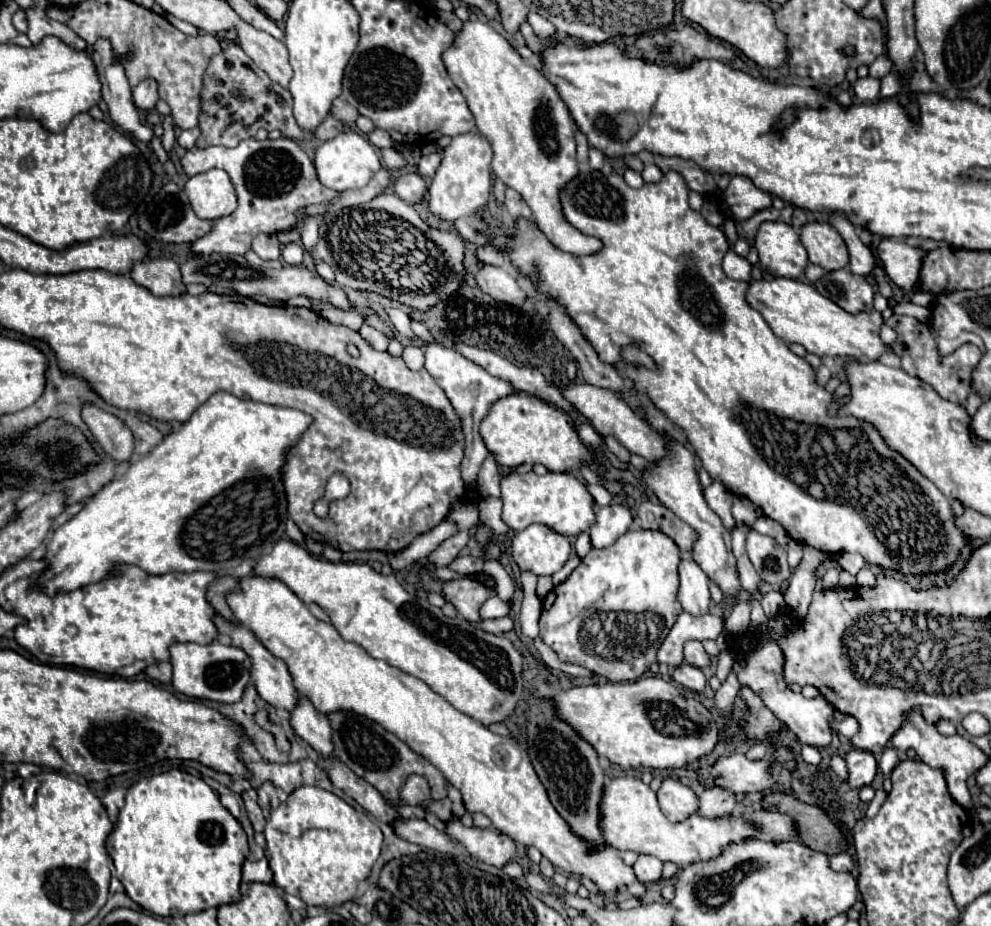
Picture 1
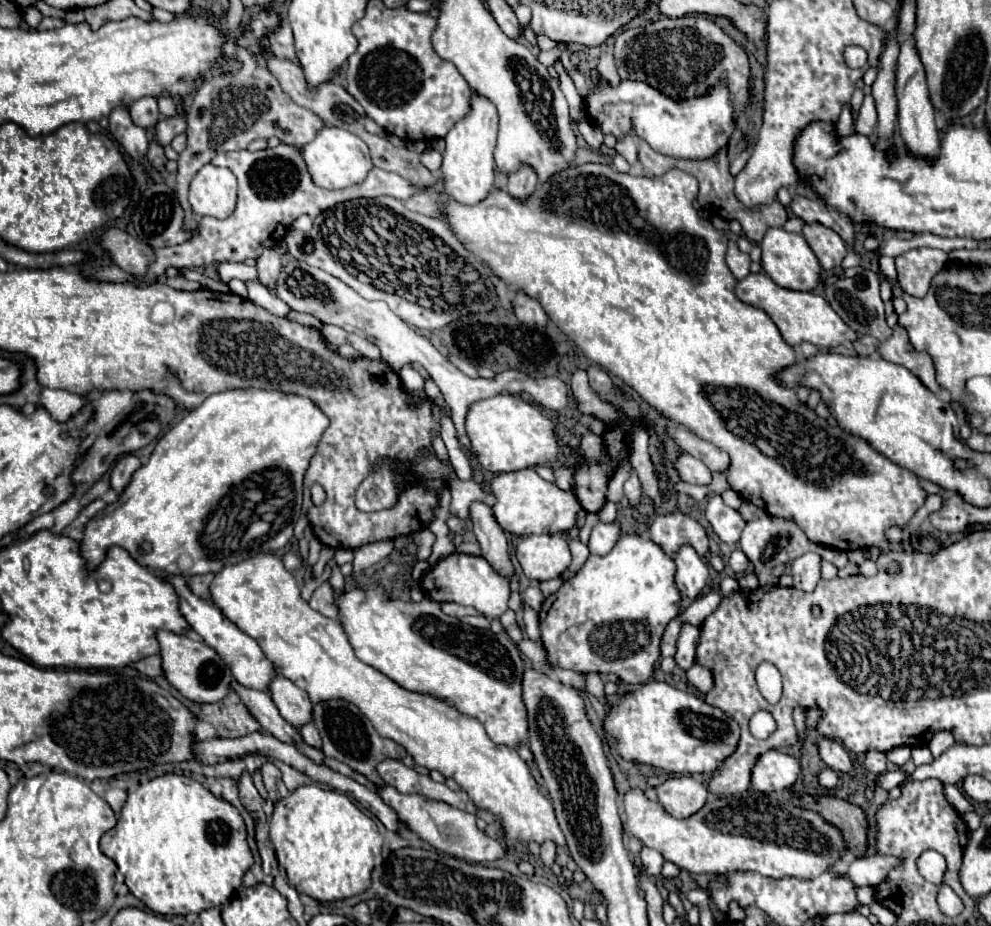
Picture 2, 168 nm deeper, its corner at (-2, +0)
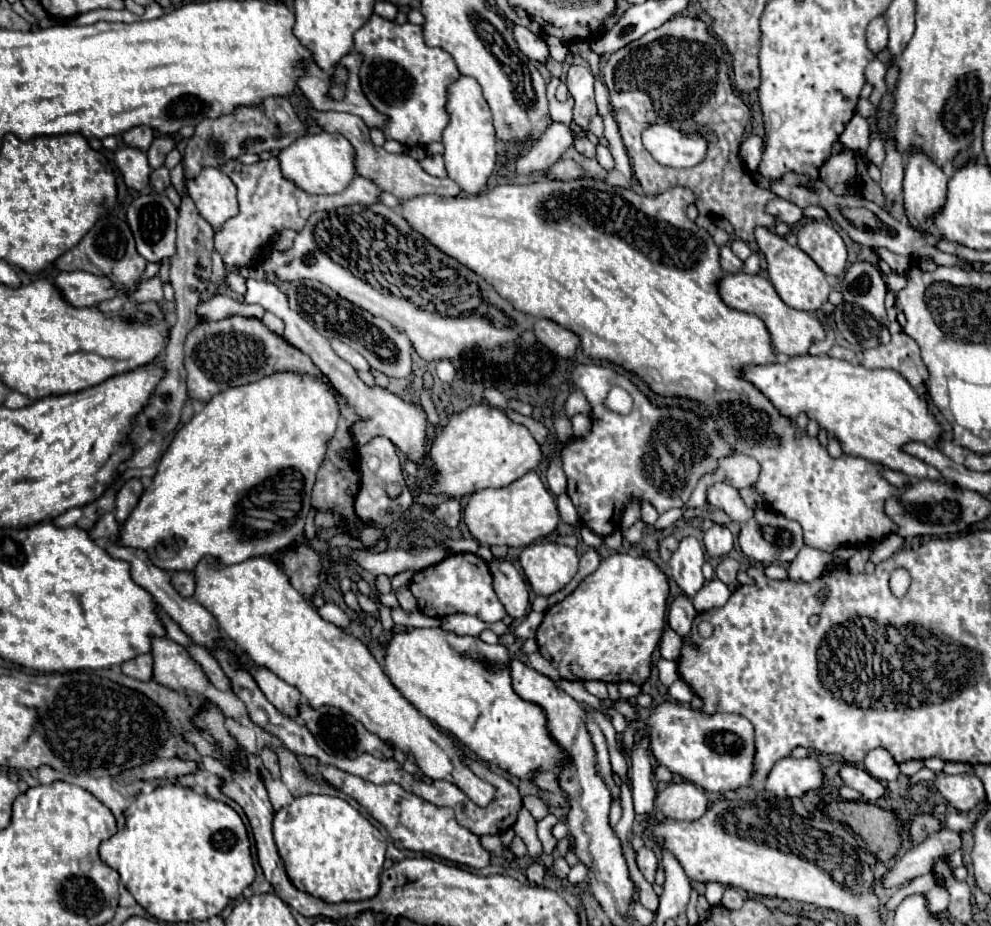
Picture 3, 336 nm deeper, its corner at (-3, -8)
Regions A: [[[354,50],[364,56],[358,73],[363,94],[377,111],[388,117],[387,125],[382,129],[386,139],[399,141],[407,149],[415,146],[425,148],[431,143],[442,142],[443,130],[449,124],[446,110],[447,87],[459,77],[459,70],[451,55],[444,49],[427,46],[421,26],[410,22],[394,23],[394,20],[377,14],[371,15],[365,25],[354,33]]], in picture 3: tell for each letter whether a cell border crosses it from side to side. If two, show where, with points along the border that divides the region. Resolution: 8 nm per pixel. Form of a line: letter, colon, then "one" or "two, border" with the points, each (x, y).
A: one

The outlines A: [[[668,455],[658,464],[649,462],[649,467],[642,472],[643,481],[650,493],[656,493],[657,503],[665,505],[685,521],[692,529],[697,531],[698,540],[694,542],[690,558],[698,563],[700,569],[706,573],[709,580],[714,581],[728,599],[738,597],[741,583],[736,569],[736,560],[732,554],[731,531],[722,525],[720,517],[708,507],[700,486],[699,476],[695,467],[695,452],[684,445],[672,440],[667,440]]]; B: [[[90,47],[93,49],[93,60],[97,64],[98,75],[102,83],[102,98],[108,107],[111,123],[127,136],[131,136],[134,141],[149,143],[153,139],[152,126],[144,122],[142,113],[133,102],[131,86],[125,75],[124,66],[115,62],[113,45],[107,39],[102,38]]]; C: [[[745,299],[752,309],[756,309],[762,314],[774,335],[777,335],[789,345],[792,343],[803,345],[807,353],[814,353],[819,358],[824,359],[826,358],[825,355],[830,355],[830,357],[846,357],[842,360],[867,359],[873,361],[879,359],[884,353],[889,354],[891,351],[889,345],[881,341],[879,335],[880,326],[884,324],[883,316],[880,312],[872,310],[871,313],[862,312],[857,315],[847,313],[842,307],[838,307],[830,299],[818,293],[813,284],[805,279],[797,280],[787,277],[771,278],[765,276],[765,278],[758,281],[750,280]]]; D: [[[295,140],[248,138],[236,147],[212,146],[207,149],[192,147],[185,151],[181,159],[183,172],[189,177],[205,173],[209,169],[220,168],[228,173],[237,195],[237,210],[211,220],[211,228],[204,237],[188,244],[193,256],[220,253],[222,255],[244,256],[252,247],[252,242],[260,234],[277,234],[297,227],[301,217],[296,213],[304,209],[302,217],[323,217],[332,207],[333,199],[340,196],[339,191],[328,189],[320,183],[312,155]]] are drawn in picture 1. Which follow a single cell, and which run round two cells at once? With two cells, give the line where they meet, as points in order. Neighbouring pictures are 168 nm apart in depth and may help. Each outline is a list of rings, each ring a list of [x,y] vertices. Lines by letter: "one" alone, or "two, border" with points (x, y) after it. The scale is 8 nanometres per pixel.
A: one
B: one
C: one
D: one

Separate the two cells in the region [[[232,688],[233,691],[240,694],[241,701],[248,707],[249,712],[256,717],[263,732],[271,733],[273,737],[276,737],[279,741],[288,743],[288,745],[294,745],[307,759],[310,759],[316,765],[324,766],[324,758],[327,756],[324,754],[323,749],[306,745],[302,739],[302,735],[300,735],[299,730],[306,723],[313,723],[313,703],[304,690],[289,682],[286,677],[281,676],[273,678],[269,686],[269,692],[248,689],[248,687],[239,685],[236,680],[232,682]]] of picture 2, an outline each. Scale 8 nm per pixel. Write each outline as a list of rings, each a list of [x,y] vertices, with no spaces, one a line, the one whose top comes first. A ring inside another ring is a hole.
[[[286,677],[273,678],[269,695],[276,704],[280,715],[296,729],[301,730],[306,723],[313,723],[313,703],[300,687],[289,682]]]
[[[236,680],[232,682],[232,688],[233,691],[240,694],[241,701],[248,707],[249,712],[256,717],[263,732],[271,733],[273,737],[288,743],[288,745],[294,745],[307,759],[310,759],[316,765],[324,766],[324,758],[327,756],[324,754],[323,749],[306,745],[299,729],[292,727],[280,715],[280,710],[277,709],[276,704],[272,701],[269,692],[248,689],[248,687],[239,685]]]

